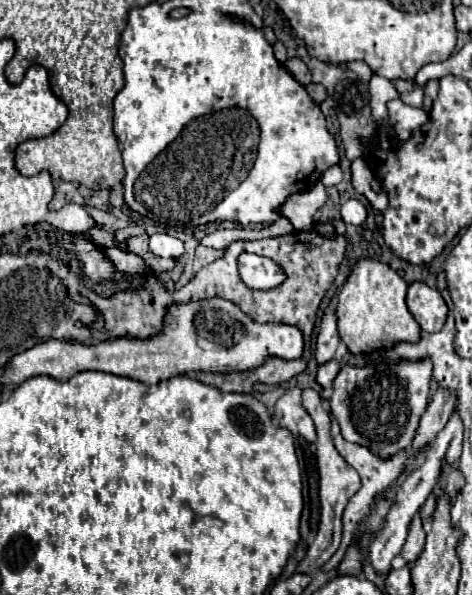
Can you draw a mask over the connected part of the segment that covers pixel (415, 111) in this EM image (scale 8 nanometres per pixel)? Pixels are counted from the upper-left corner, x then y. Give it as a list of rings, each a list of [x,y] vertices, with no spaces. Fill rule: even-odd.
[[[394,98],[386,104],[388,108],[388,114],[390,114],[390,120],[398,132],[398,140],[400,144],[404,144],[408,140],[408,136],[420,128],[422,124],[428,122],[428,114],[422,110],[422,108],[412,108],[412,106],[406,106],[402,100]]]

